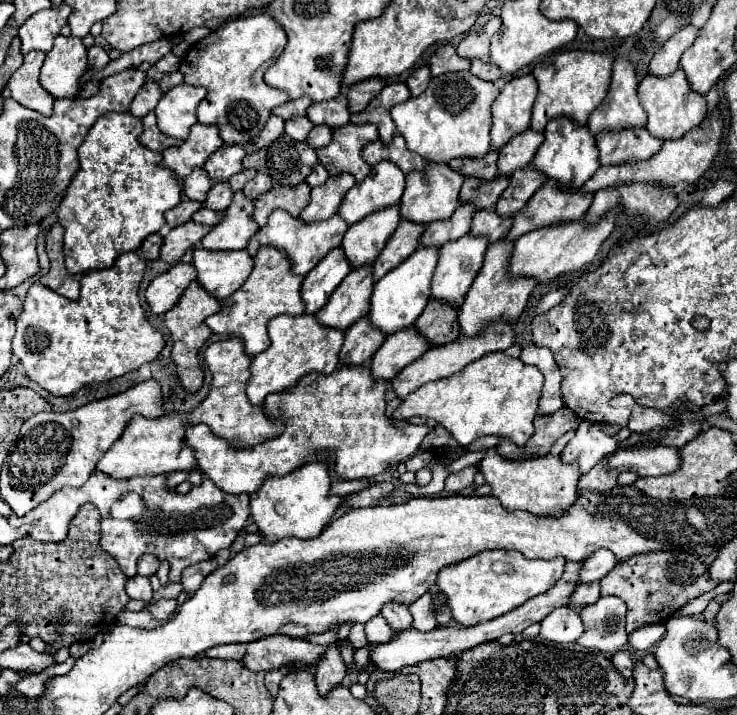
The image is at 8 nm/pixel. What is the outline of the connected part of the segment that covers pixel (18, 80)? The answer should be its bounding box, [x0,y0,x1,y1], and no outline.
[2,51,54,115]

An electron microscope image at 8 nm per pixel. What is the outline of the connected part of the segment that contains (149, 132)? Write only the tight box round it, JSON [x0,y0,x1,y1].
[138,111,182,151]

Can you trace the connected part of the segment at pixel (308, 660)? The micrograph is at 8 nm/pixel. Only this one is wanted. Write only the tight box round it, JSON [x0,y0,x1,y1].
[242,635,326,671]

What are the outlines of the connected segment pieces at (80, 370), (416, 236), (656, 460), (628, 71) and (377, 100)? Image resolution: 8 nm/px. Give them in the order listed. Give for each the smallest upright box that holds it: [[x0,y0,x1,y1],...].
[[12,253,164,397],[374,219,424,281],[610,447,680,477],[588,57,646,135],[350,83,410,143]]

